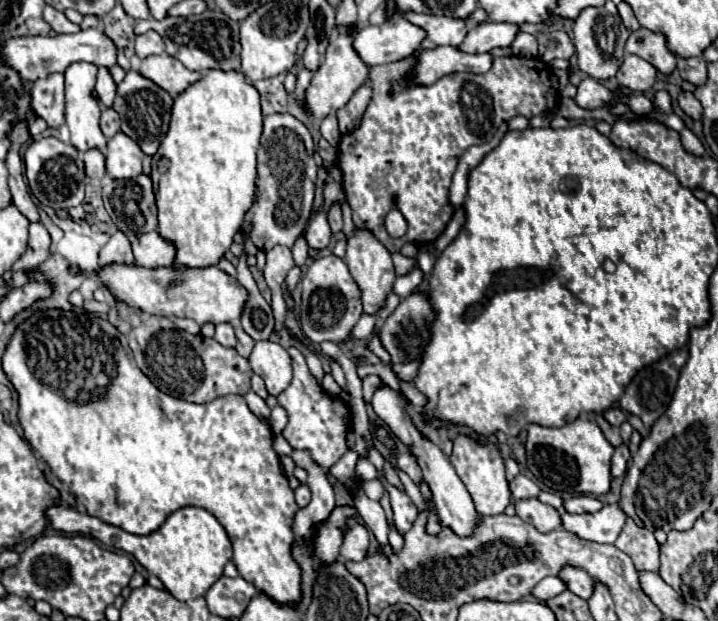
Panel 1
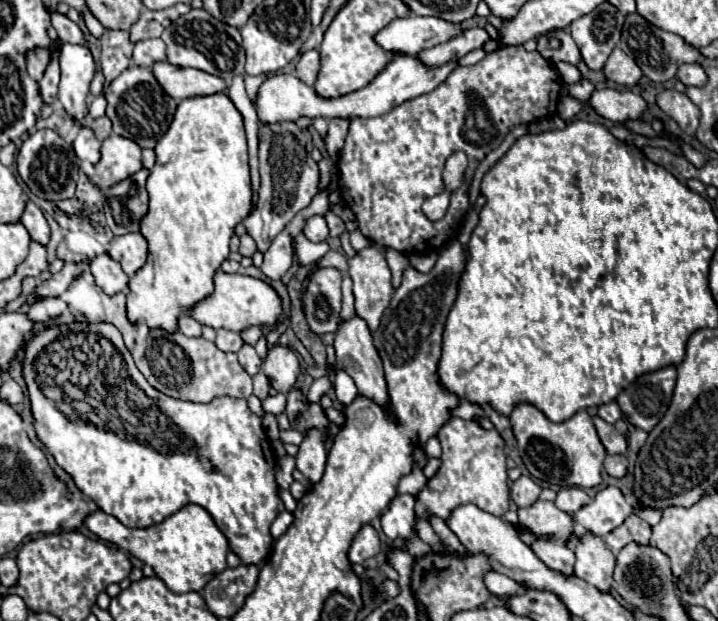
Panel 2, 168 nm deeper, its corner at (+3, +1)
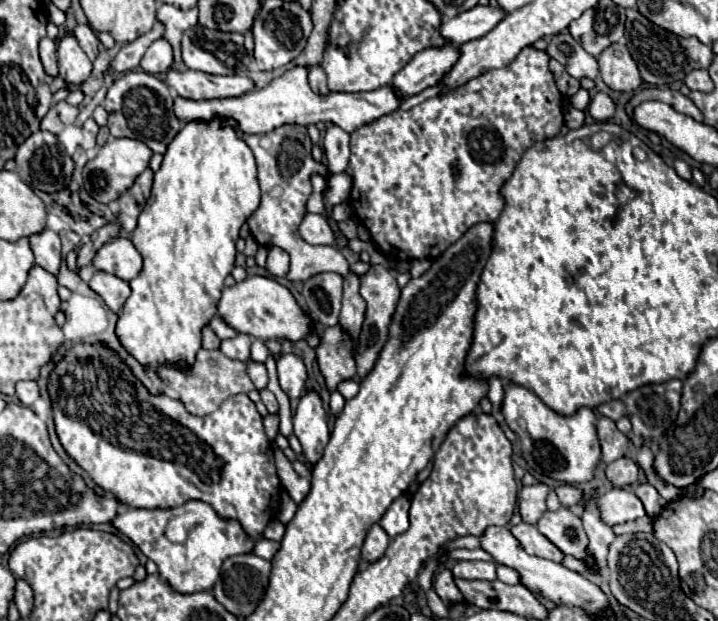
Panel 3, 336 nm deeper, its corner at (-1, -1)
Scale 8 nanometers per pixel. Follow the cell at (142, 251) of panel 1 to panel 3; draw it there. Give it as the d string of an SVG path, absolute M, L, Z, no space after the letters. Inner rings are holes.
M127 236L113 238L95 256L93 262L99 270L111 272L125 282L133 280L141 272L141 254L137 254L133 242Z

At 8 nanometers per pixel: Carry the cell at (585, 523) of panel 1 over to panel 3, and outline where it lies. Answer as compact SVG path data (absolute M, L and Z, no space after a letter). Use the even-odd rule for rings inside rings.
M611 488L605 494L601 494L597 500L597 508L599 508L601 520L607 526L625 524L645 514L641 500L633 492L623 490L623 488Z

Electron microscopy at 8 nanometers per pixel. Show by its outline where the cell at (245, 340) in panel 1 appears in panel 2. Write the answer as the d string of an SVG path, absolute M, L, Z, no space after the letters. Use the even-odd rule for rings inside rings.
M245 344L245 346L237 352L237 356L239 356L239 362L241 362L241 366L245 368L245 372L247 372L249 376L255 376L255 374L261 370L261 358L257 356L257 352L255 352L253 346Z

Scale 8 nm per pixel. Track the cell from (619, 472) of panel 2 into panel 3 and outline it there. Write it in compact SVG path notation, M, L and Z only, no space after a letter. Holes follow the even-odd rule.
M619 458L611 464L607 464L607 478L613 486L635 486L637 484L637 474L639 474L639 466L631 460L631 458Z

